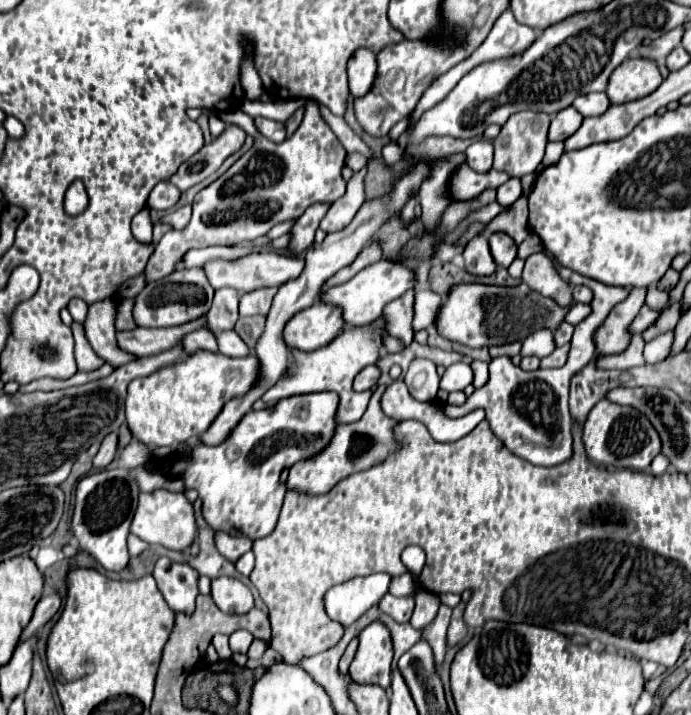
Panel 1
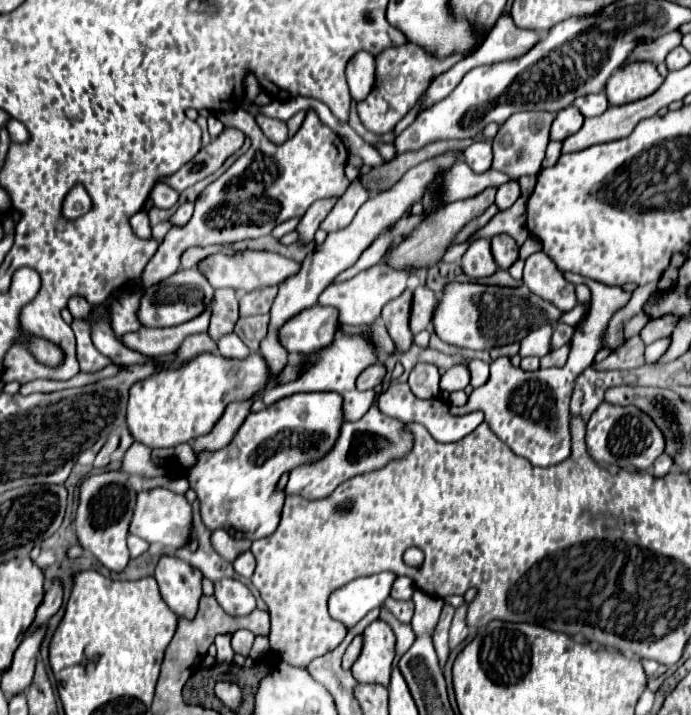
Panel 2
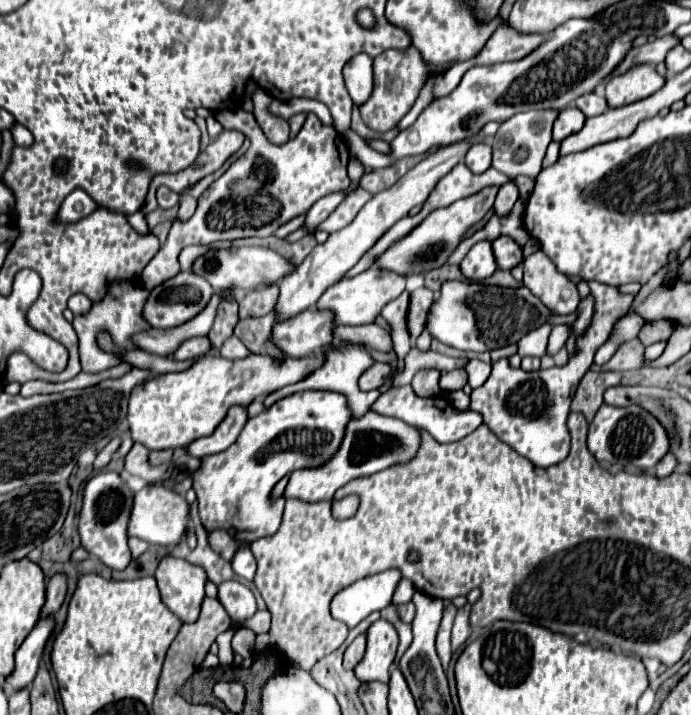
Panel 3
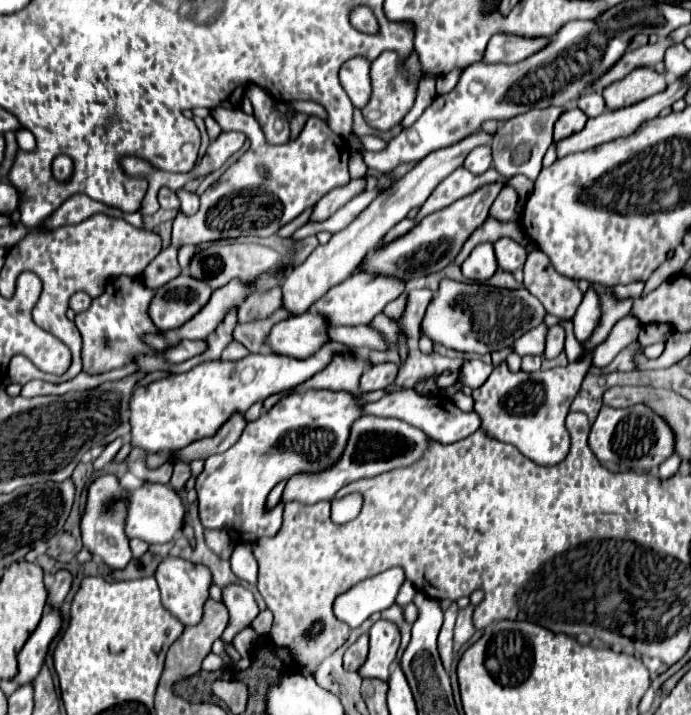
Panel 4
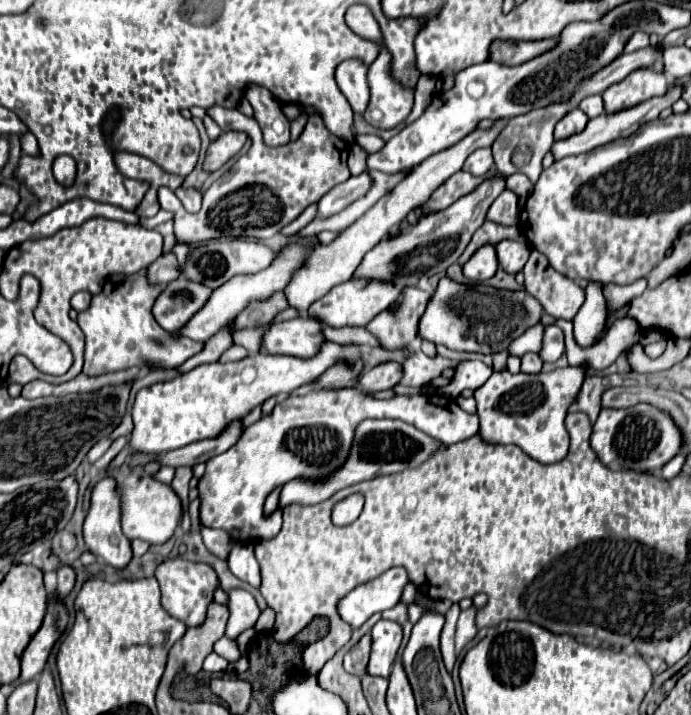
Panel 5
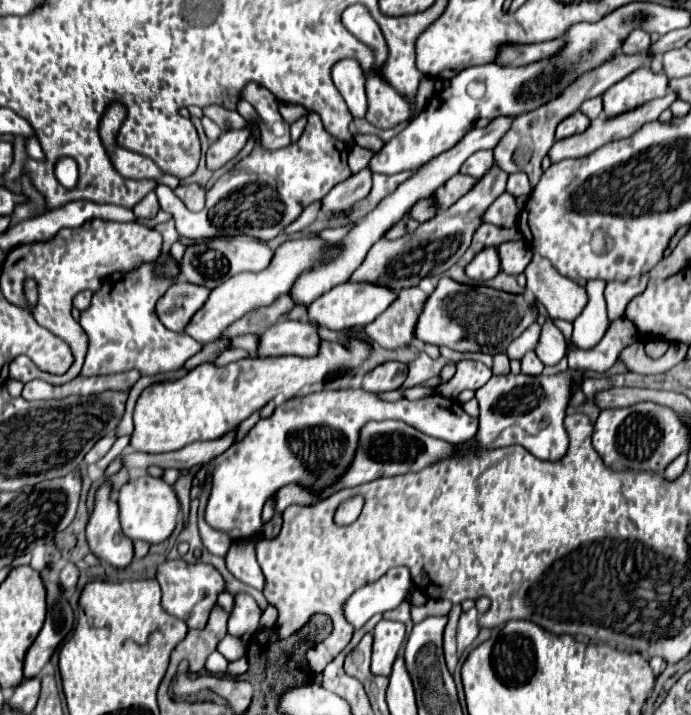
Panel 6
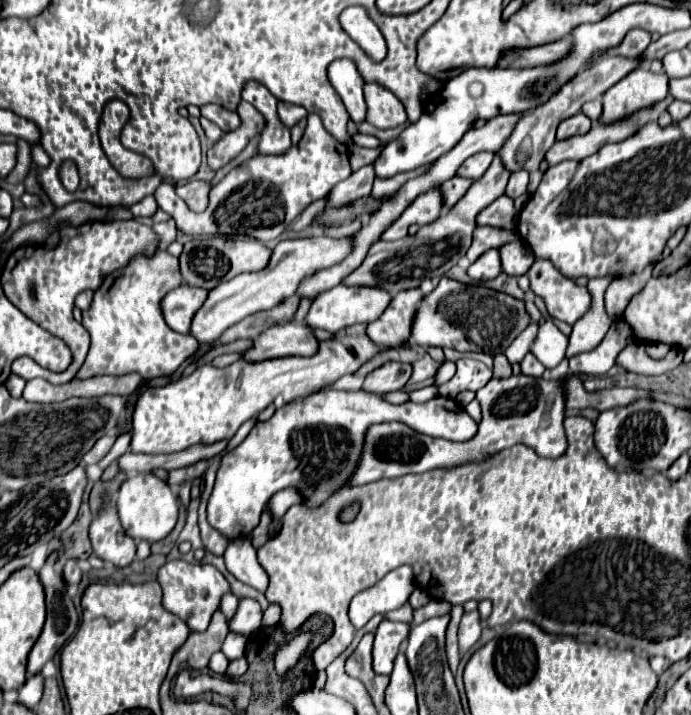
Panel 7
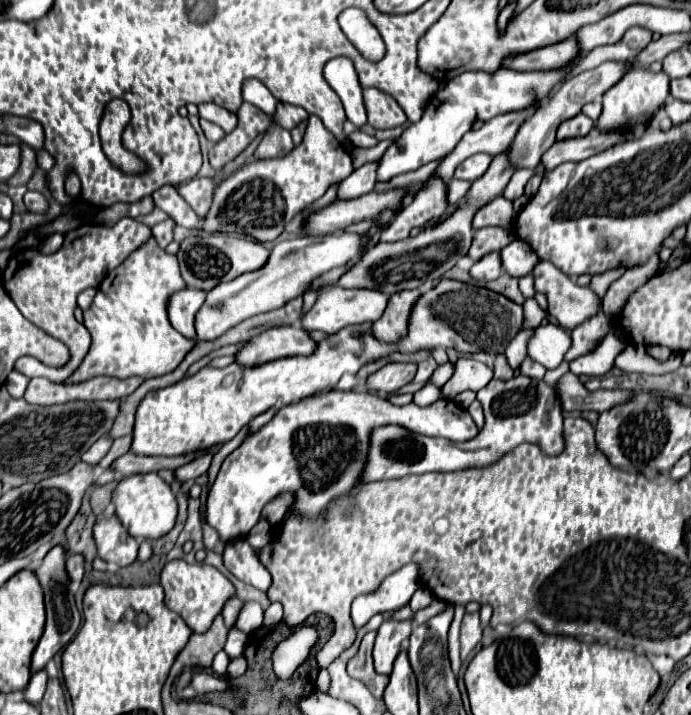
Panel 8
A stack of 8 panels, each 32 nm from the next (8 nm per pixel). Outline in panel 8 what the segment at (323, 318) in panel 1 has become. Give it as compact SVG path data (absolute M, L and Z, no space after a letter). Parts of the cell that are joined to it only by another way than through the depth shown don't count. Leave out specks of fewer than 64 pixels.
M274 326L252 338L238 354L236 362L242 366L258 366L268 360L286 356L312 354L316 342L300 326Z

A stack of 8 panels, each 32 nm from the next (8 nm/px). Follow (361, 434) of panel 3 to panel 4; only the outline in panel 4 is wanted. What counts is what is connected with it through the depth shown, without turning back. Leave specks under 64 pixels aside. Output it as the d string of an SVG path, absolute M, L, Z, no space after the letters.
M362 416L352 424L352 436L348 436L348 444L344 448L344 456L332 464L332 468L326 468L324 472L316 472L316 476L308 476L308 472L300 472L288 480L282 500L298 500L304 504L316 504L320 500L332 500L334 492L342 486L356 482L360 478L370 478L394 468L404 468L414 464L426 450L428 436L396 418L380 418L380 416Z

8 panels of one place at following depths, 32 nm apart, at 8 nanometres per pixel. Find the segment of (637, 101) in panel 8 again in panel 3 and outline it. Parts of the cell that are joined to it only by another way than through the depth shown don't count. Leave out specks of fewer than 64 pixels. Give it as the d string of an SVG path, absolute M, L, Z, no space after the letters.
M632 66L630 70L624 72L624 76L614 76L612 80L606 82L606 100L608 106L624 106L632 104L636 100L642 100L656 90L662 88L666 78L662 78L654 66Z

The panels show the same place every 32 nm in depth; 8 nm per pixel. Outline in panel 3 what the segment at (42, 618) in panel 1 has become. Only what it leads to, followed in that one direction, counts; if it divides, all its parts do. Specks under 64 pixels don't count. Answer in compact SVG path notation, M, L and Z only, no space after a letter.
M56 574L50 578L48 590L46 590L46 602L44 602L44 608L40 610L40 620L56 614L64 602L64 596L66 596L66 576Z

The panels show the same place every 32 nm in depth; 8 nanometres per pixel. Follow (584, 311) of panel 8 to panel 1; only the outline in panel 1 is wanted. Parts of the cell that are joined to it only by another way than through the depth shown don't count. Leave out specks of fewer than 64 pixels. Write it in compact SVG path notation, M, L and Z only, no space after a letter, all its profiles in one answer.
M544 252L526 258L522 282L526 282L532 290L540 292L542 296L554 298L560 306L572 304L572 288L560 278L556 268L552 266L552 260Z

